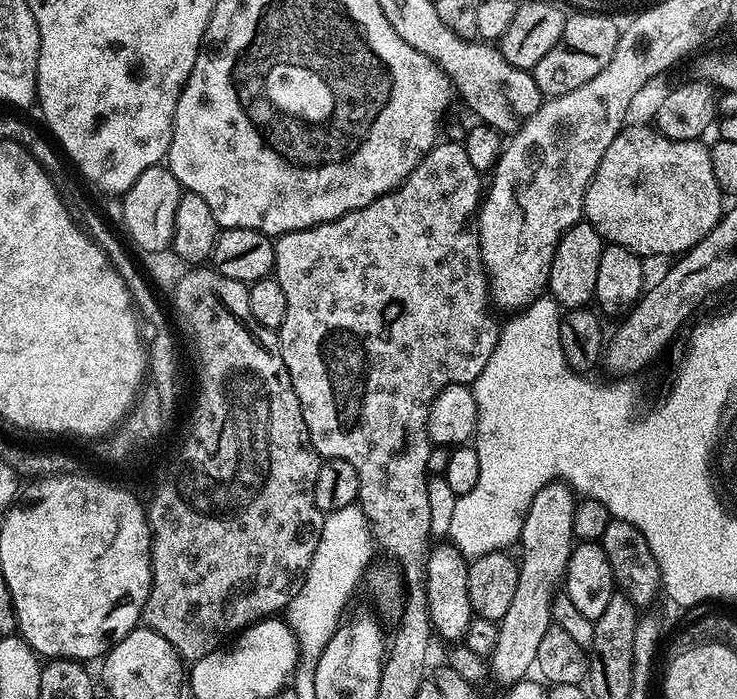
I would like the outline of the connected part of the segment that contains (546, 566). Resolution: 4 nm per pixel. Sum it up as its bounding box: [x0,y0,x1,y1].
[490,482,577,680]

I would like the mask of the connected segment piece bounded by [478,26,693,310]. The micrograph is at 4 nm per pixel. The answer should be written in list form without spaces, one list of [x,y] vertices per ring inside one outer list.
[[[658,28],[660,30],[656,38],[650,34],[650,30],[648,34],[642,30],[642,40],[636,42],[634,34],[627,34],[624,39],[618,38],[618,46],[614,46],[614,58],[610,66],[602,70],[602,74],[594,74],[590,82],[578,86],[578,90],[570,90],[570,94],[545,99],[540,109],[509,139],[512,141],[503,145],[500,160],[491,177],[492,189],[489,192],[487,189],[478,209],[480,253],[484,258],[484,267],[488,269],[490,296],[495,303],[497,300],[504,308],[519,310],[547,289],[554,250],[562,234],[566,234],[570,226],[581,223],[586,190],[598,170],[598,162],[602,162],[602,154],[606,154],[606,146],[610,146],[610,142],[614,142],[616,135],[625,127],[628,107],[647,86],[648,80],[662,75],[667,68],[693,53],[686,48],[686,42],[682,42],[682,30],[678,34],[680,42],[674,44],[672,38],[664,34],[664,28]]]

